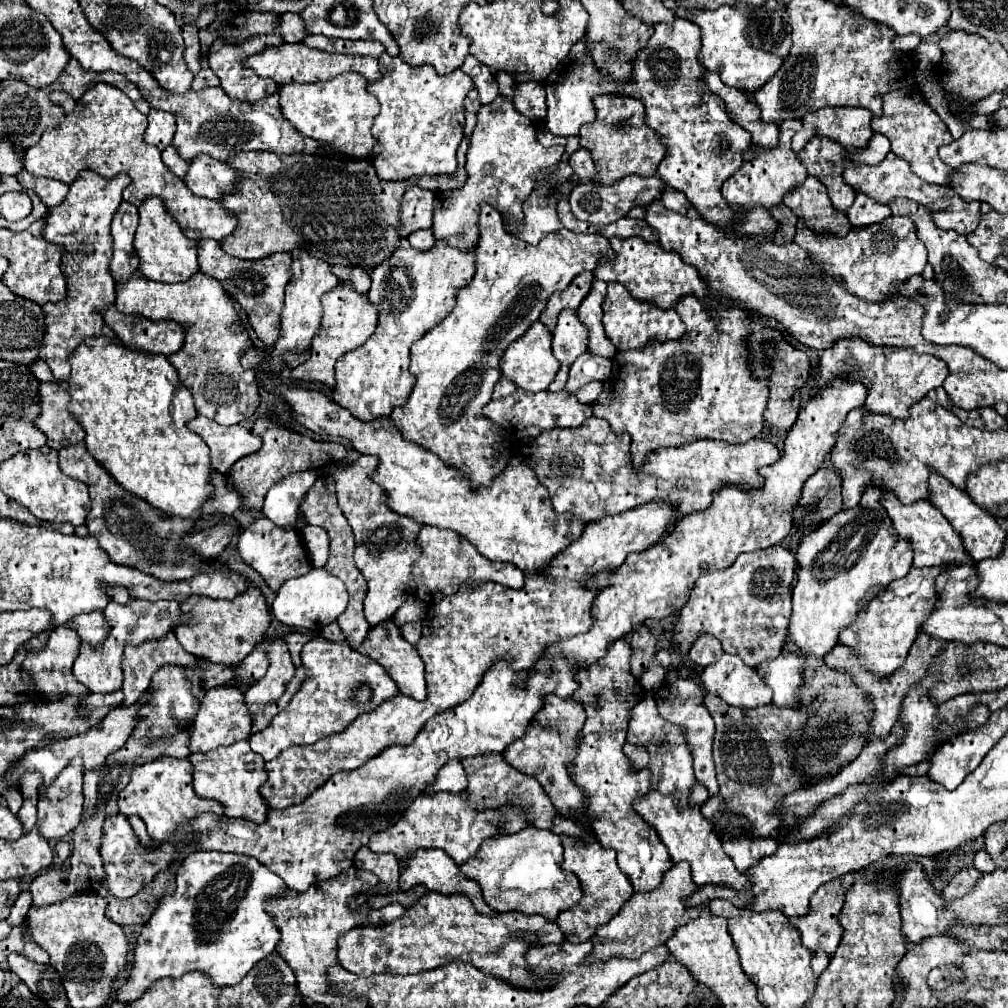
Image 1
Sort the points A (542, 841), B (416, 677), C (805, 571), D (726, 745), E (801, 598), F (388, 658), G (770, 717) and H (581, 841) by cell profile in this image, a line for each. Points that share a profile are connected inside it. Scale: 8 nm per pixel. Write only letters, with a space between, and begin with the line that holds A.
A
B F
C E
D G
H

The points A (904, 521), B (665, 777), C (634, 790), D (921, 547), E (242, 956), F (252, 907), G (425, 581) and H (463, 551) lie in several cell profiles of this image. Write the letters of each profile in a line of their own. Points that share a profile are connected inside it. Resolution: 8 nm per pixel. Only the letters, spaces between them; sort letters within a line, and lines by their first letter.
A D
B
C
E F
G H

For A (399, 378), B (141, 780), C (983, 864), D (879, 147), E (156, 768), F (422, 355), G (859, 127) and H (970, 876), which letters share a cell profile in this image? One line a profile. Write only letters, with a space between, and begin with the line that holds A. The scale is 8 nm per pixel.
A
B E
C
D
F
G
H

